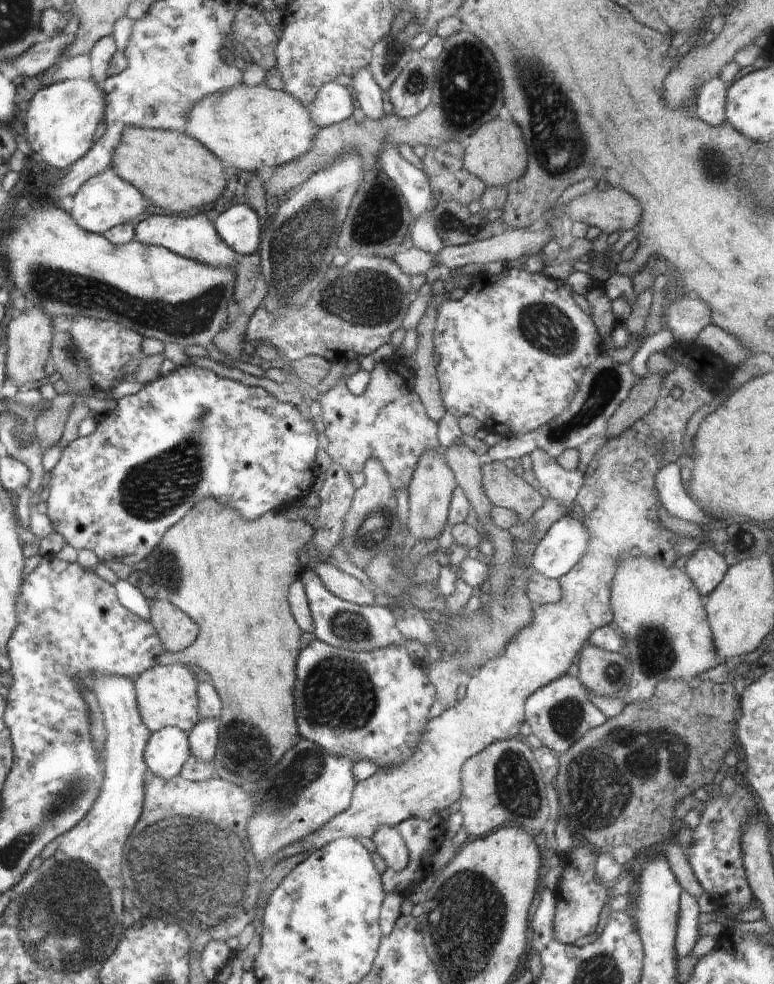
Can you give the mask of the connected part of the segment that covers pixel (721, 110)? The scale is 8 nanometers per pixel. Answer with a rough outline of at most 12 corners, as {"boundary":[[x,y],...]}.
{"boundary":[[719,76],[696,96],[696,116],[726,122],[727,87]]}

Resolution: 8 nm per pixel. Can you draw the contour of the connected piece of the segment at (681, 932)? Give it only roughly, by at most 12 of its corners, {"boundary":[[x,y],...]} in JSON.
{"boundary":[[682,892],[676,961],[691,954],[698,933],[697,899]]}

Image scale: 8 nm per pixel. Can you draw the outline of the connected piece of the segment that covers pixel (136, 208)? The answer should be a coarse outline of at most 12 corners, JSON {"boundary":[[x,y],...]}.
{"boundary":[[114,168],[88,178],[69,214],[101,234],[149,202]]}

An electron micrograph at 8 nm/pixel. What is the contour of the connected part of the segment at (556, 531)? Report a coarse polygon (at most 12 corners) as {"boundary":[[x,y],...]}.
{"boundary":[[564,515],[538,540],[530,569],[559,578],[588,548],[584,518]]}

